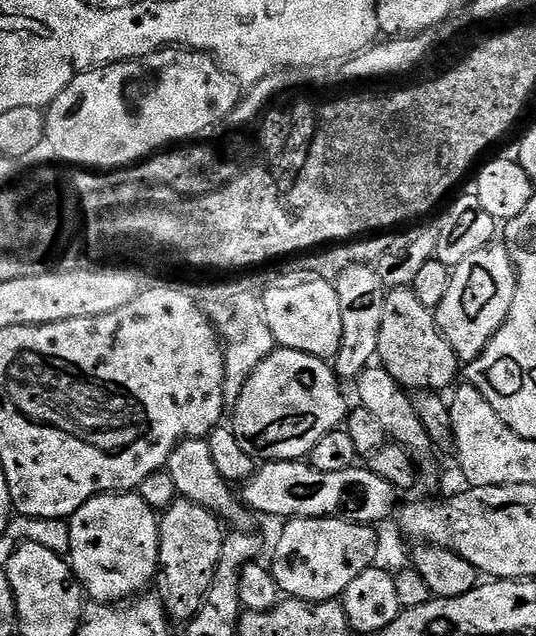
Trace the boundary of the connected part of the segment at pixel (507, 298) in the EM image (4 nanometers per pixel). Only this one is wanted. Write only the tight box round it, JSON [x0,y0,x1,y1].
[434,243,515,362]

